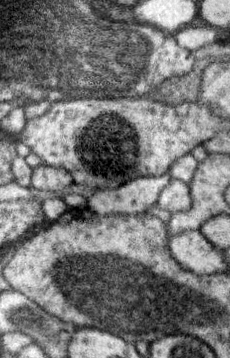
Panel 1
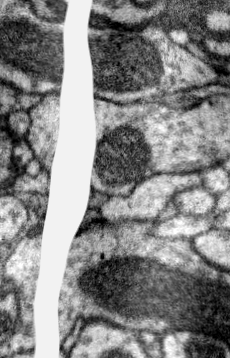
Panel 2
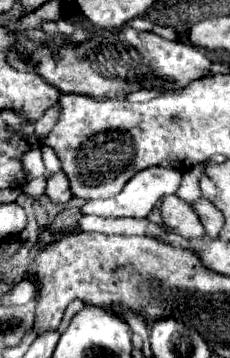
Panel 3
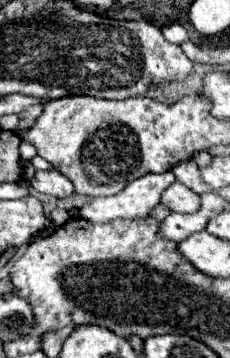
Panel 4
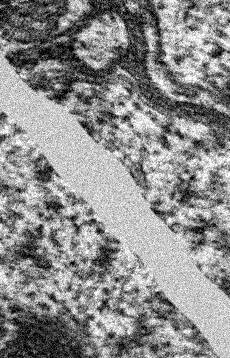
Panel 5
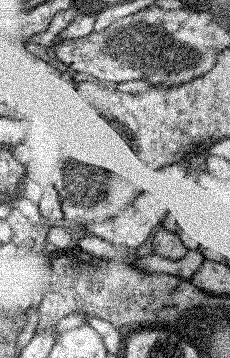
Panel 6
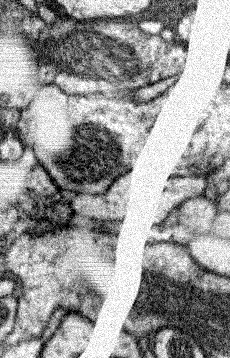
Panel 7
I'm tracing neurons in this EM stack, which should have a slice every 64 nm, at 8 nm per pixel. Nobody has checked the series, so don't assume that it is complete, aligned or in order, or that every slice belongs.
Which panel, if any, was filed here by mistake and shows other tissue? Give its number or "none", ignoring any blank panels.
5

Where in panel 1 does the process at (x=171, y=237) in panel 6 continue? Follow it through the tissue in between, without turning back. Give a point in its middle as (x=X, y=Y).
(x=176, y=197)

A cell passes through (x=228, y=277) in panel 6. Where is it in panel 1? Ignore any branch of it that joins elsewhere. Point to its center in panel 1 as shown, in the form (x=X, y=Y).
(x=192, y=251)

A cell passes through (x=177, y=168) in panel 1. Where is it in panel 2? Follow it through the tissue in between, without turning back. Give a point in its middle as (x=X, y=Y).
(x=216, y=179)

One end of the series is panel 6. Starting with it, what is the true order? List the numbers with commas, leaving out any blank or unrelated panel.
6, 3, 7, 2, 4, 1

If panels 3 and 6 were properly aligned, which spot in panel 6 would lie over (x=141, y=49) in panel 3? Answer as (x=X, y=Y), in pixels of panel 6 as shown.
(x=156, y=25)

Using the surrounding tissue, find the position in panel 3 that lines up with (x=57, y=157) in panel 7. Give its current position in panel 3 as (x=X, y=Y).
(x=77, y=162)

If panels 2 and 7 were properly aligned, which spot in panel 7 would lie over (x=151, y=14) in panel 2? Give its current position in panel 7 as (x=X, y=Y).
(x=112, y=6)

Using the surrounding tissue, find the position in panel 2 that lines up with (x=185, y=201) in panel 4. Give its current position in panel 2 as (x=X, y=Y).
(x=201, y=200)

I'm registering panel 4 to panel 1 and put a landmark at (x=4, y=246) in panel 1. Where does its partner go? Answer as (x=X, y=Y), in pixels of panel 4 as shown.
(x=9, y=249)

